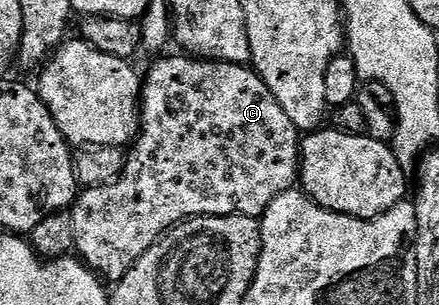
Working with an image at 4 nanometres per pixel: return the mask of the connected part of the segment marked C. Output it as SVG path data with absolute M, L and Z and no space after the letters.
M177 52L174 58L159 59L149 71L144 71L143 74L139 133L128 151L123 172L112 182L82 189L71 206L76 253L90 270L96 270L102 279L110 280L111 278L110 281L116 284L133 267L135 260L139 260L139 256L143 256L143 252L151 248L151 244L155 244L179 222L187 222L191 218L204 218L207 214L232 214L234 212L250 216L264 214L271 200L275 200L275 196L279 196L284 190L294 189L298 185L303 138L300 133L298 135L297 133L299 133L299 127L287 114L283 104L271 92L271 88L267 88L267 84L252 65L212 61L205 56L186 56L181 52Z

